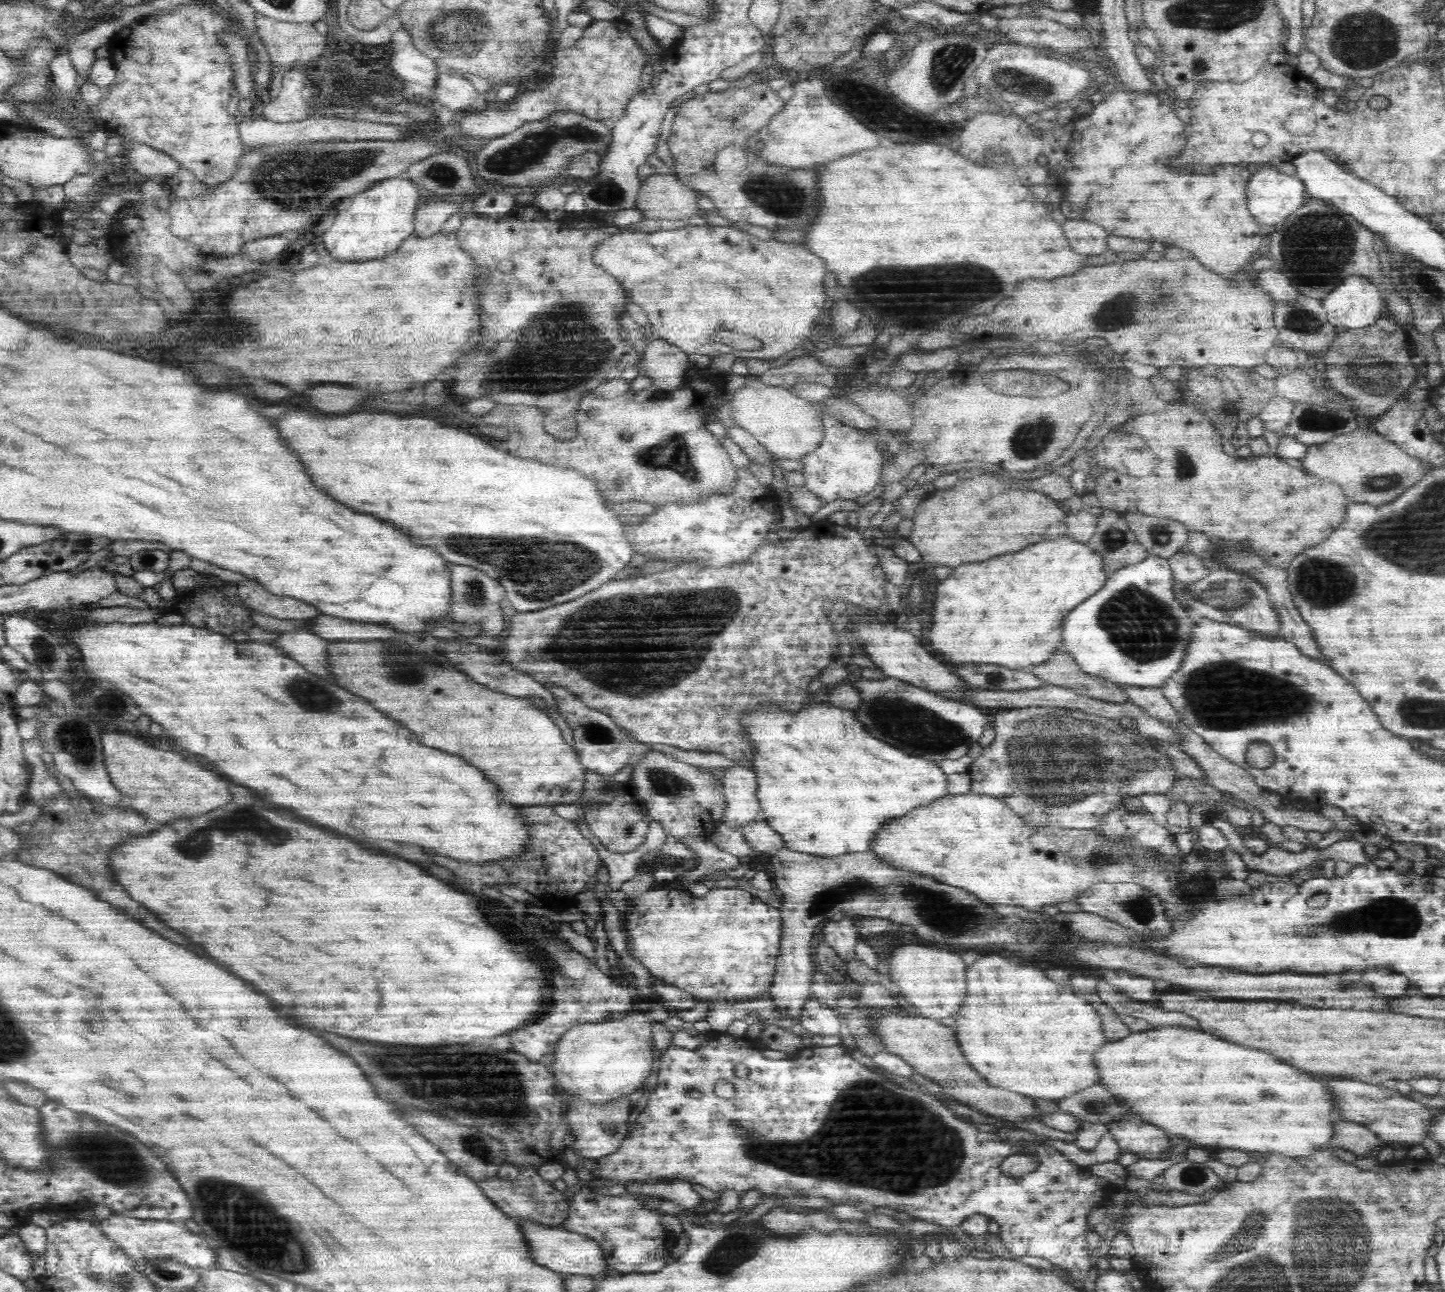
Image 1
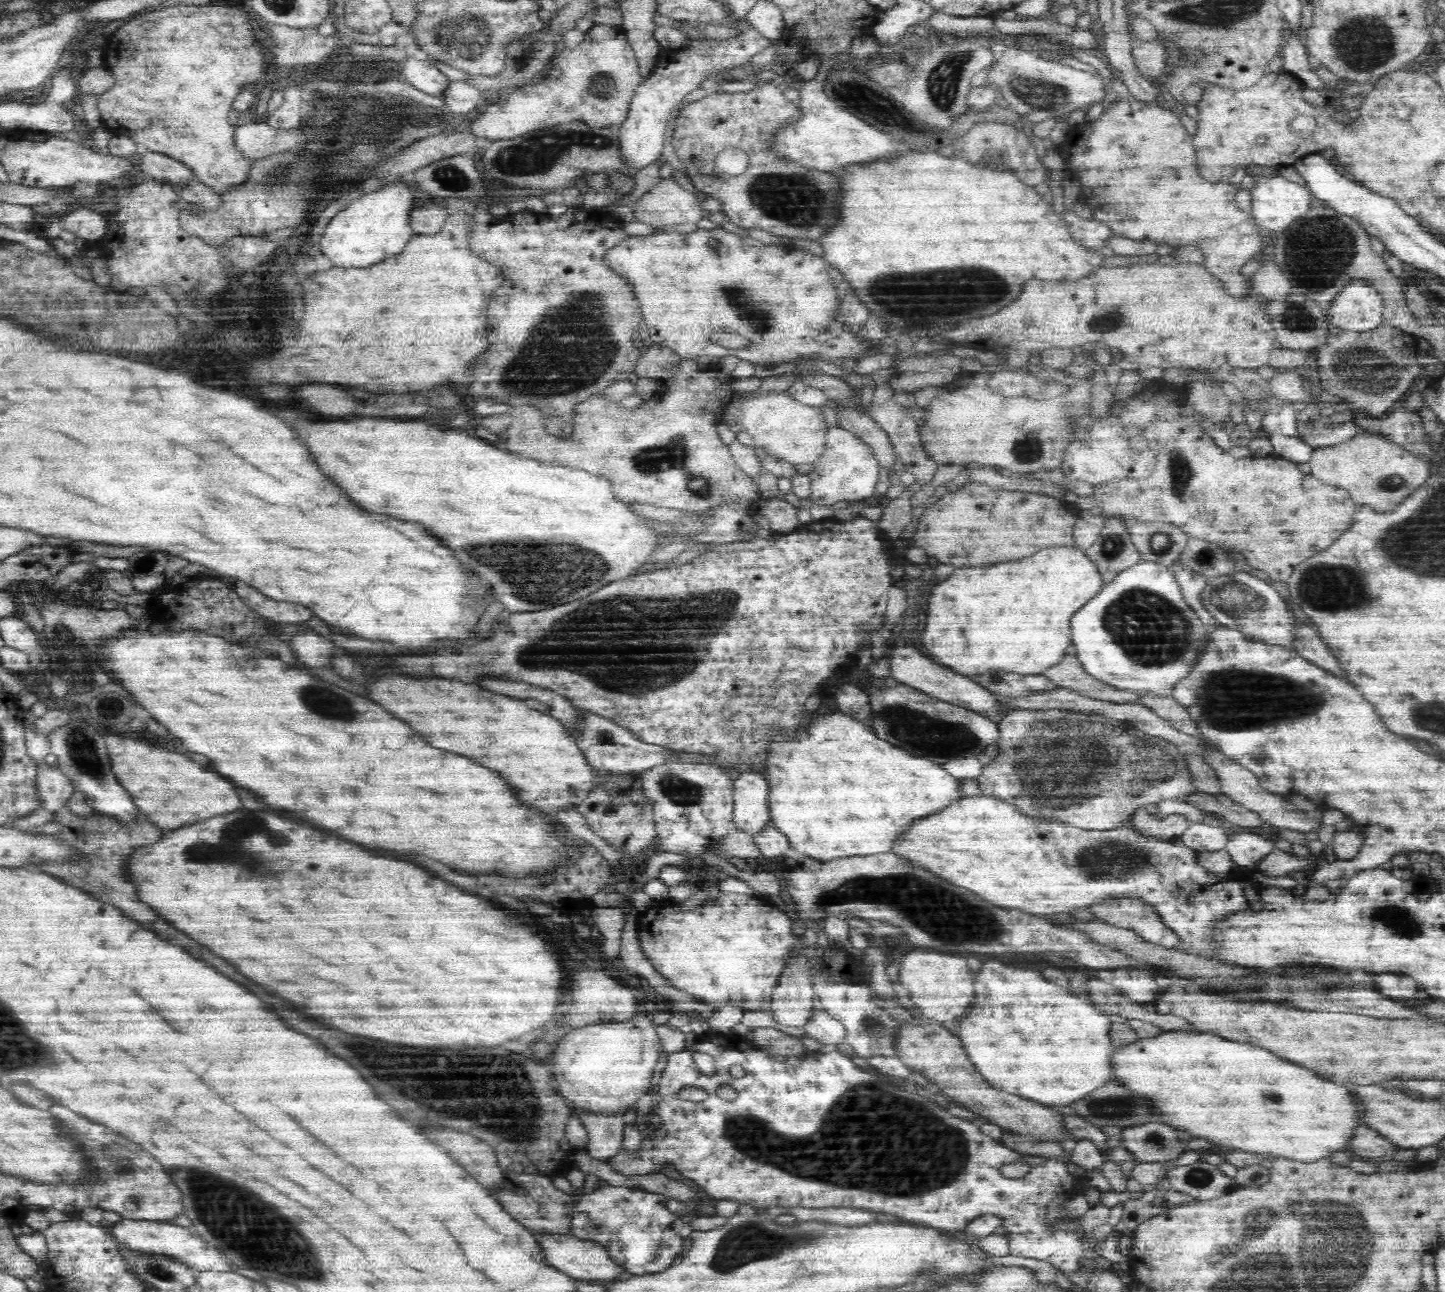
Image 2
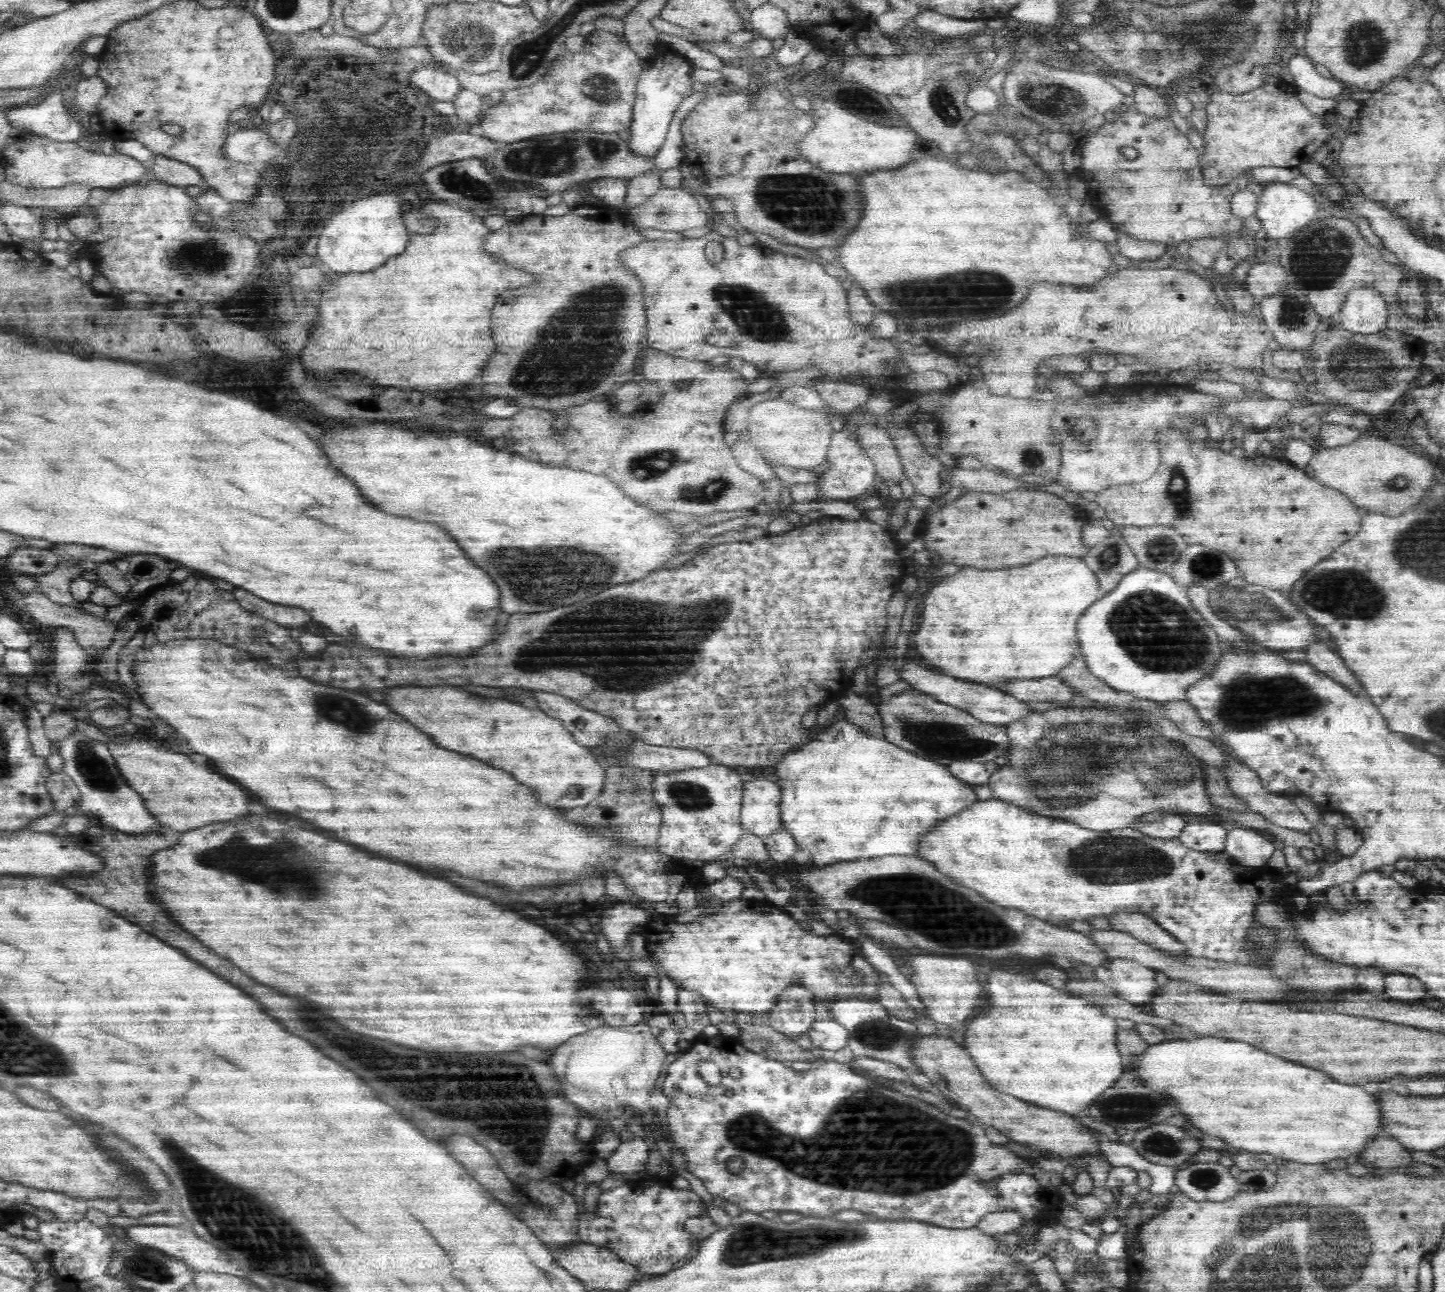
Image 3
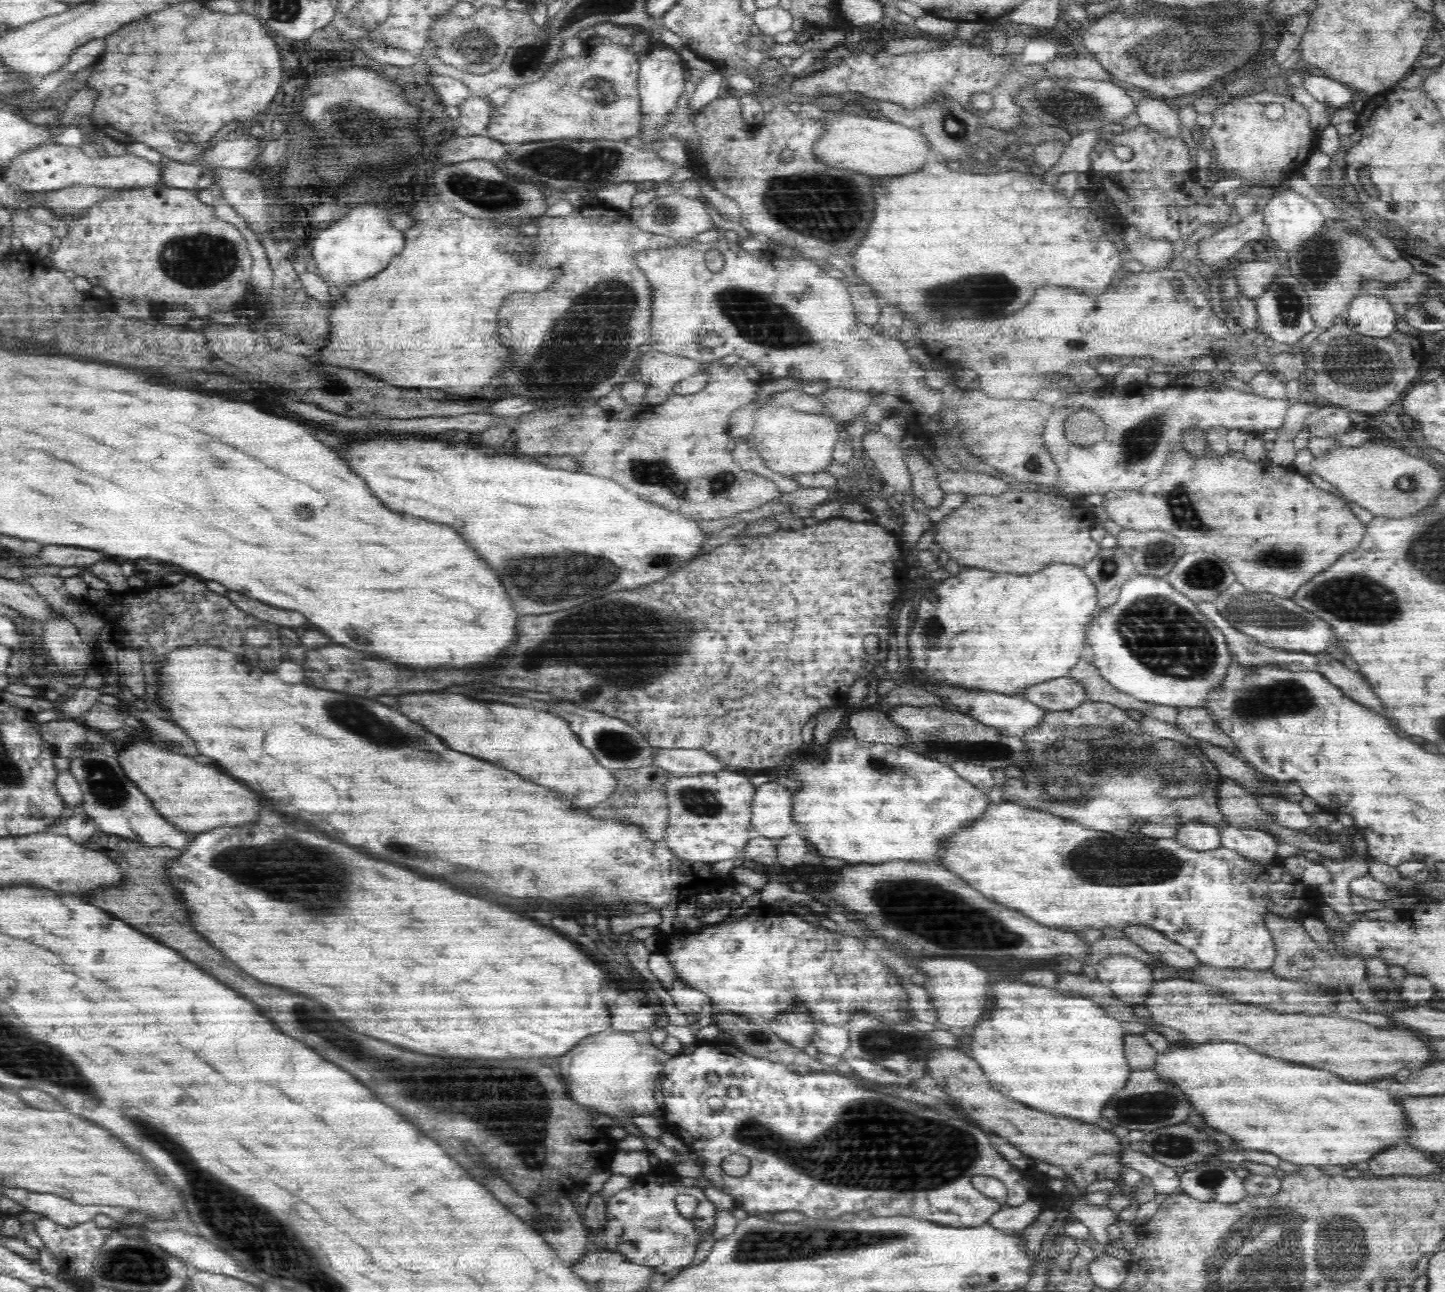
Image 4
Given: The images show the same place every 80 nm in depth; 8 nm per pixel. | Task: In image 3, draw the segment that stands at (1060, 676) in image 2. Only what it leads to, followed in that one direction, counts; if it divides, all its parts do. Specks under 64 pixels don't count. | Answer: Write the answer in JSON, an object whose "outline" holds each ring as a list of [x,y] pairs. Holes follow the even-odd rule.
{"outline":[[[1080,654],[1072,656],[1072,660],[1066,666],[1062,666],[1060,670],[1056,670],[1052,677],[1056,677],[1068,689],[1081,694],[1084,698],[1114,706],[1140,708],[1140,710],[1145,710],[1152,714],[1159,714],[1158,707],[1154,705],[1152,699],[1140,698],[1131,692],[1115,690],[1090,673]]]}

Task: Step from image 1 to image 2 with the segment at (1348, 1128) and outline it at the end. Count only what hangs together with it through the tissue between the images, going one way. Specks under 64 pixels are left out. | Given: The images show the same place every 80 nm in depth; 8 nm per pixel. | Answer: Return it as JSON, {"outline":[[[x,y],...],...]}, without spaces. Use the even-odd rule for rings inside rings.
{"outline":[[[1356,1126],[1346,1146],[1360,1158],[1370,1158],[1372,1162],[1393,1160],[1394,1146],[1388,1144],[1378,1132],[1372,1132],[1366,1126]]]}

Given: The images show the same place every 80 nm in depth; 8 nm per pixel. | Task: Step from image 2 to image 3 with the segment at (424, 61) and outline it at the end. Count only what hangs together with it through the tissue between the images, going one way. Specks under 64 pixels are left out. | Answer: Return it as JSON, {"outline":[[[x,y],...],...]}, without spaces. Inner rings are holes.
{"outline":[[[423,62],[423,66],[410,72],[410,80],[422,93],[437,101],[452,101],[461,90],[459,80],[432,65]]]}

